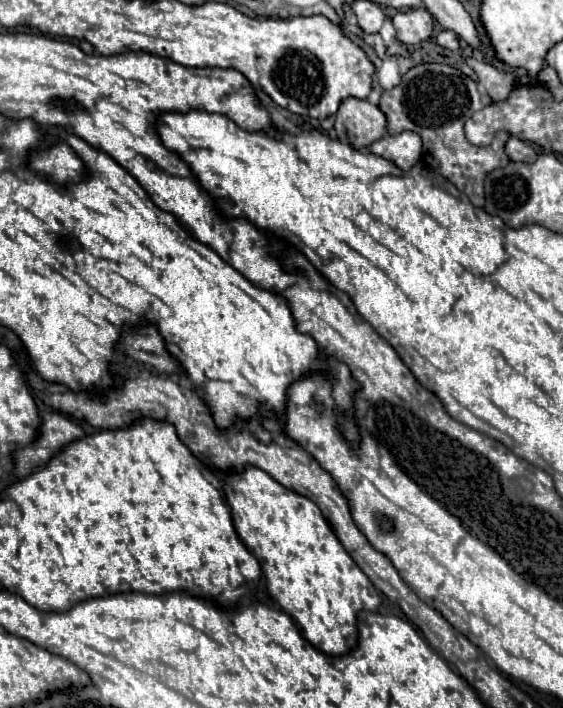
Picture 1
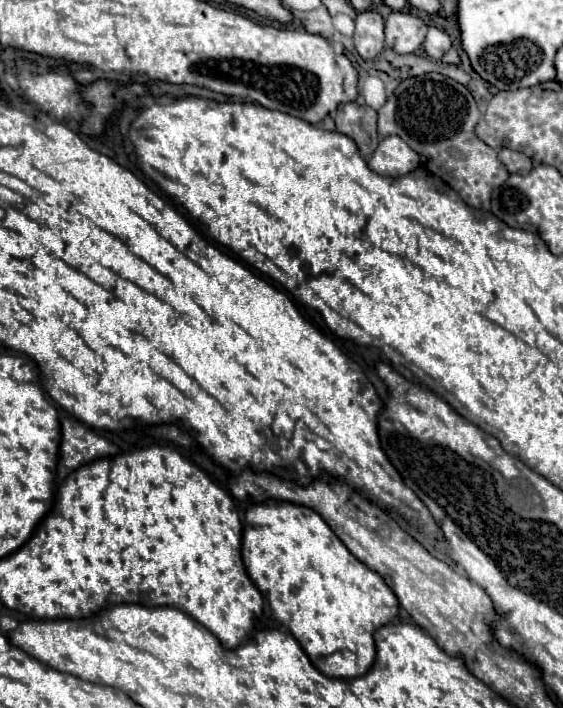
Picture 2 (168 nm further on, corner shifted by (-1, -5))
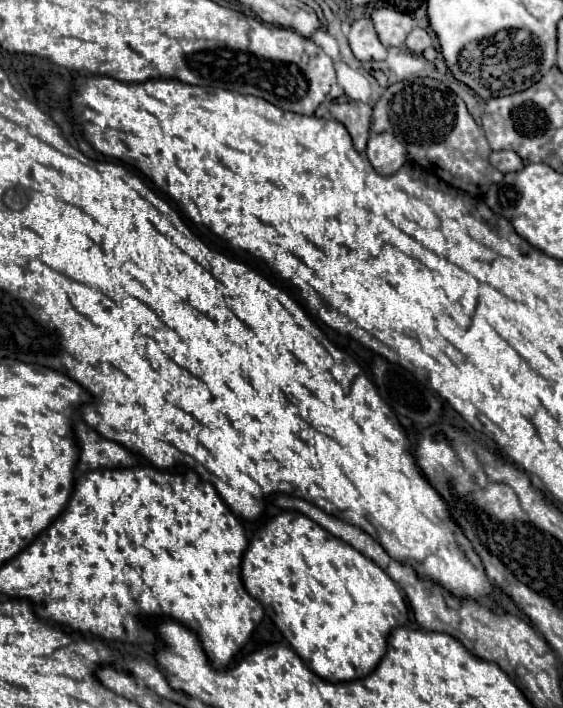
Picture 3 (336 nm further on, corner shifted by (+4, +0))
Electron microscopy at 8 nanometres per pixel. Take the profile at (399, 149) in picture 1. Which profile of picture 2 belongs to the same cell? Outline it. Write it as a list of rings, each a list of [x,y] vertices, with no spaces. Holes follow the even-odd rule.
[[[385,137],[381,139],[377,151],[369,159],[369,167],[387,177],[401,177],[417,169],[419,155],[401,139],[401,137]]]

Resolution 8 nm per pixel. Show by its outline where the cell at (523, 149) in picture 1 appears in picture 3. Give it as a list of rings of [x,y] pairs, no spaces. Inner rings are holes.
[[[500,150],[500,152],[492,152],[490,154],[490,164],[494,164],[494,168],[498,168],[502,174],[506,172],[516,172],[524,168],[524,162],[520,160],[520,156],[512,150]]]

